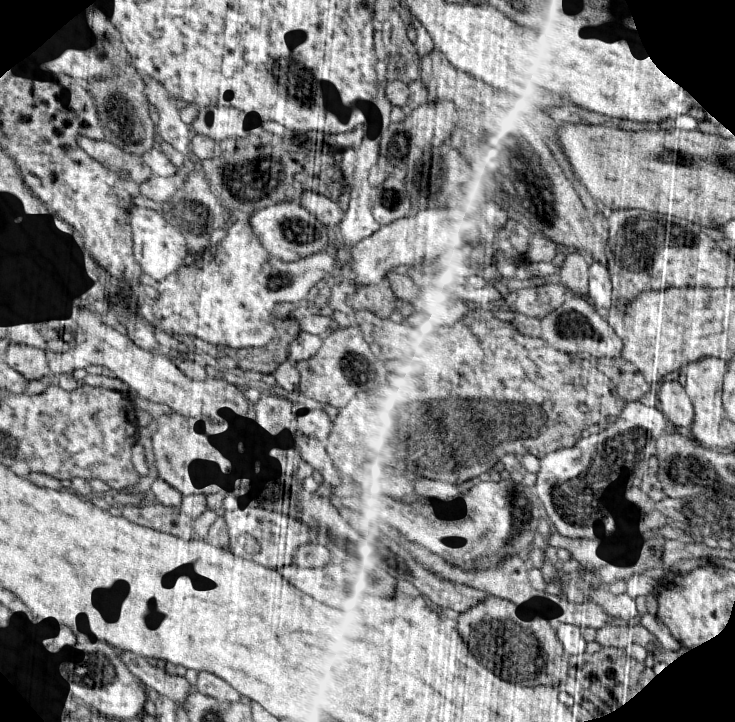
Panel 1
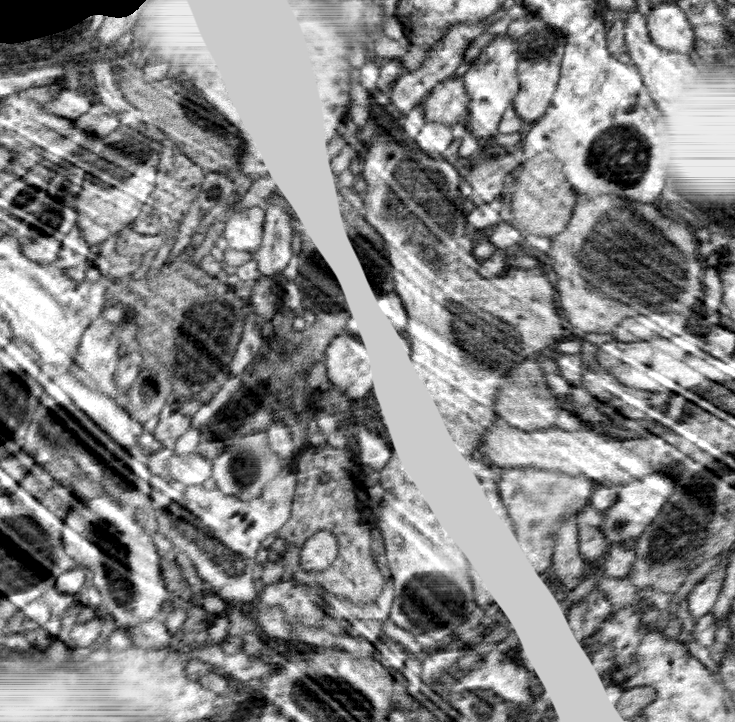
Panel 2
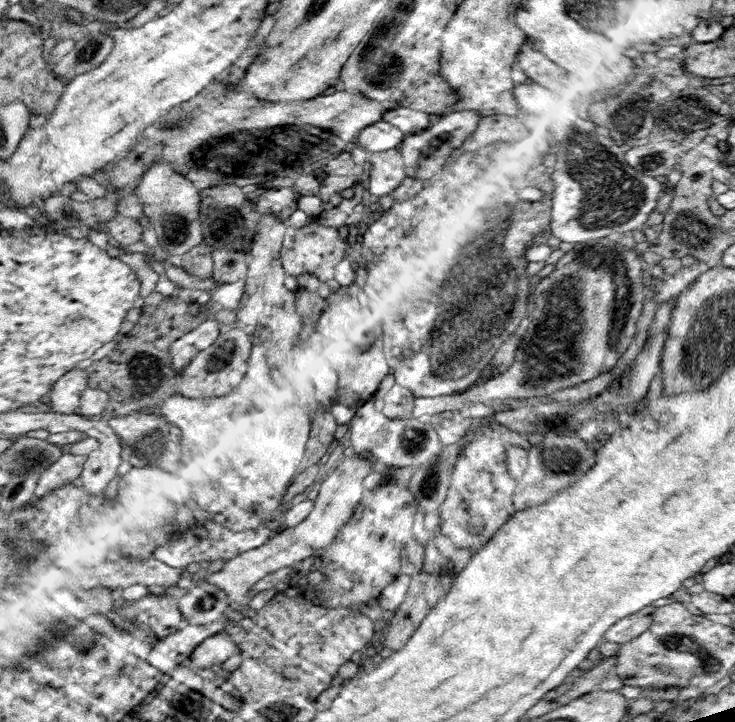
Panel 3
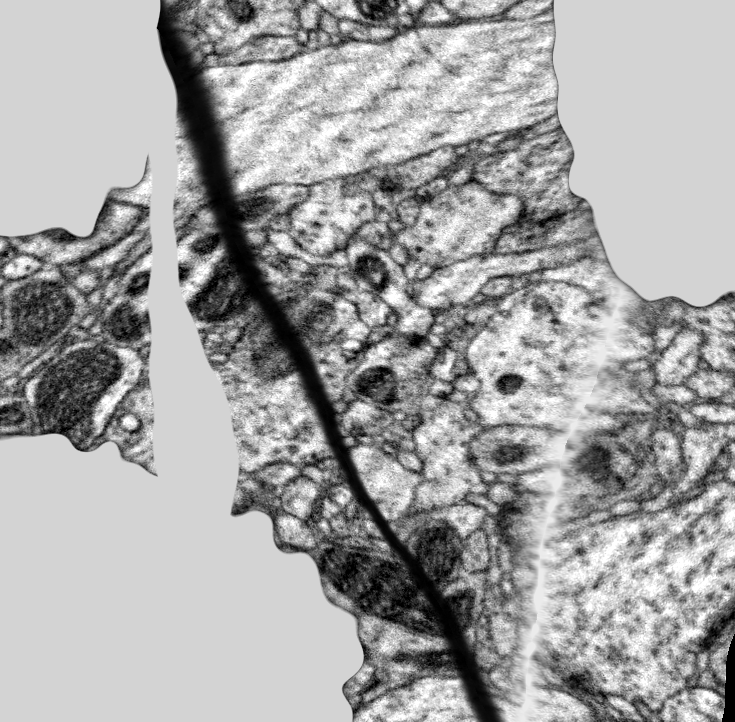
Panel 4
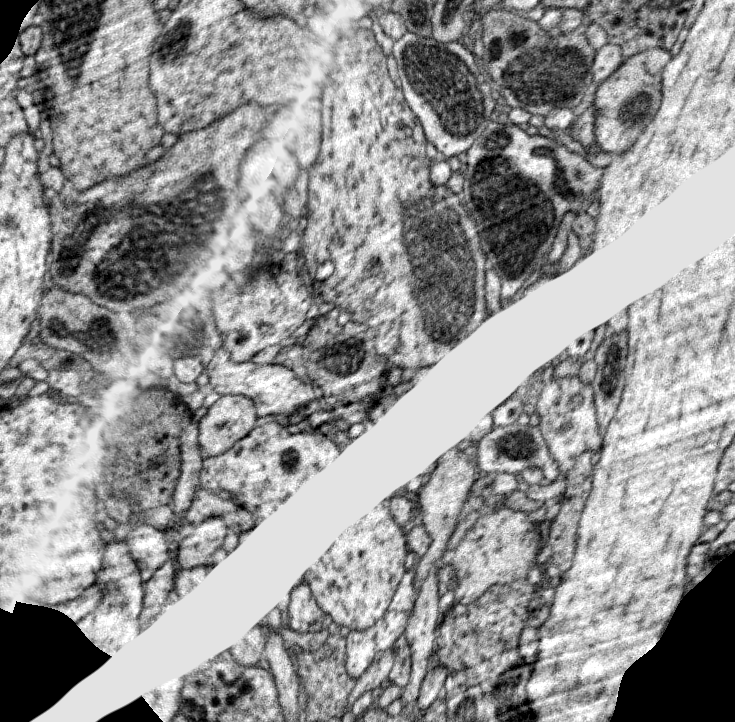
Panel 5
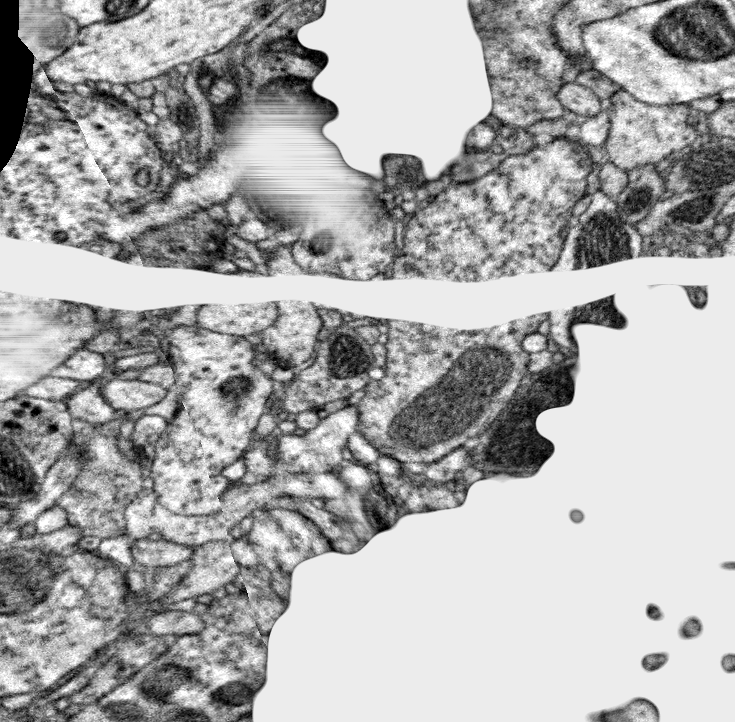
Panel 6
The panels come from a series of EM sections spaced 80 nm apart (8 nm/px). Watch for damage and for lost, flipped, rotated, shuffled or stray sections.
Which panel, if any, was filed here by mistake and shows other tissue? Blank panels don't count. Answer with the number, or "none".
2

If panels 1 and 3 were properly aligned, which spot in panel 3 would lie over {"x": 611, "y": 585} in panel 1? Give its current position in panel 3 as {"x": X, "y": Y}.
{"x": 704, "y": 204}

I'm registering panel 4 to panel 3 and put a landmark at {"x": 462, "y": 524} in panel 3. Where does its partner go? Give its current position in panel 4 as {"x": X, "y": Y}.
{"x": 358, "y": 197}

